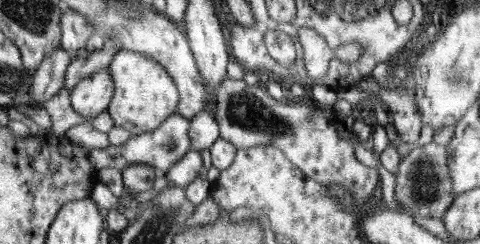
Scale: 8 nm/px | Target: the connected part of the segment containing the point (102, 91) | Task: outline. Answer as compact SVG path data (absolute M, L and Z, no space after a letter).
M106 68L80 80L71 90L70 104L80 116L93 120L109 108L114 90L112 71Z

